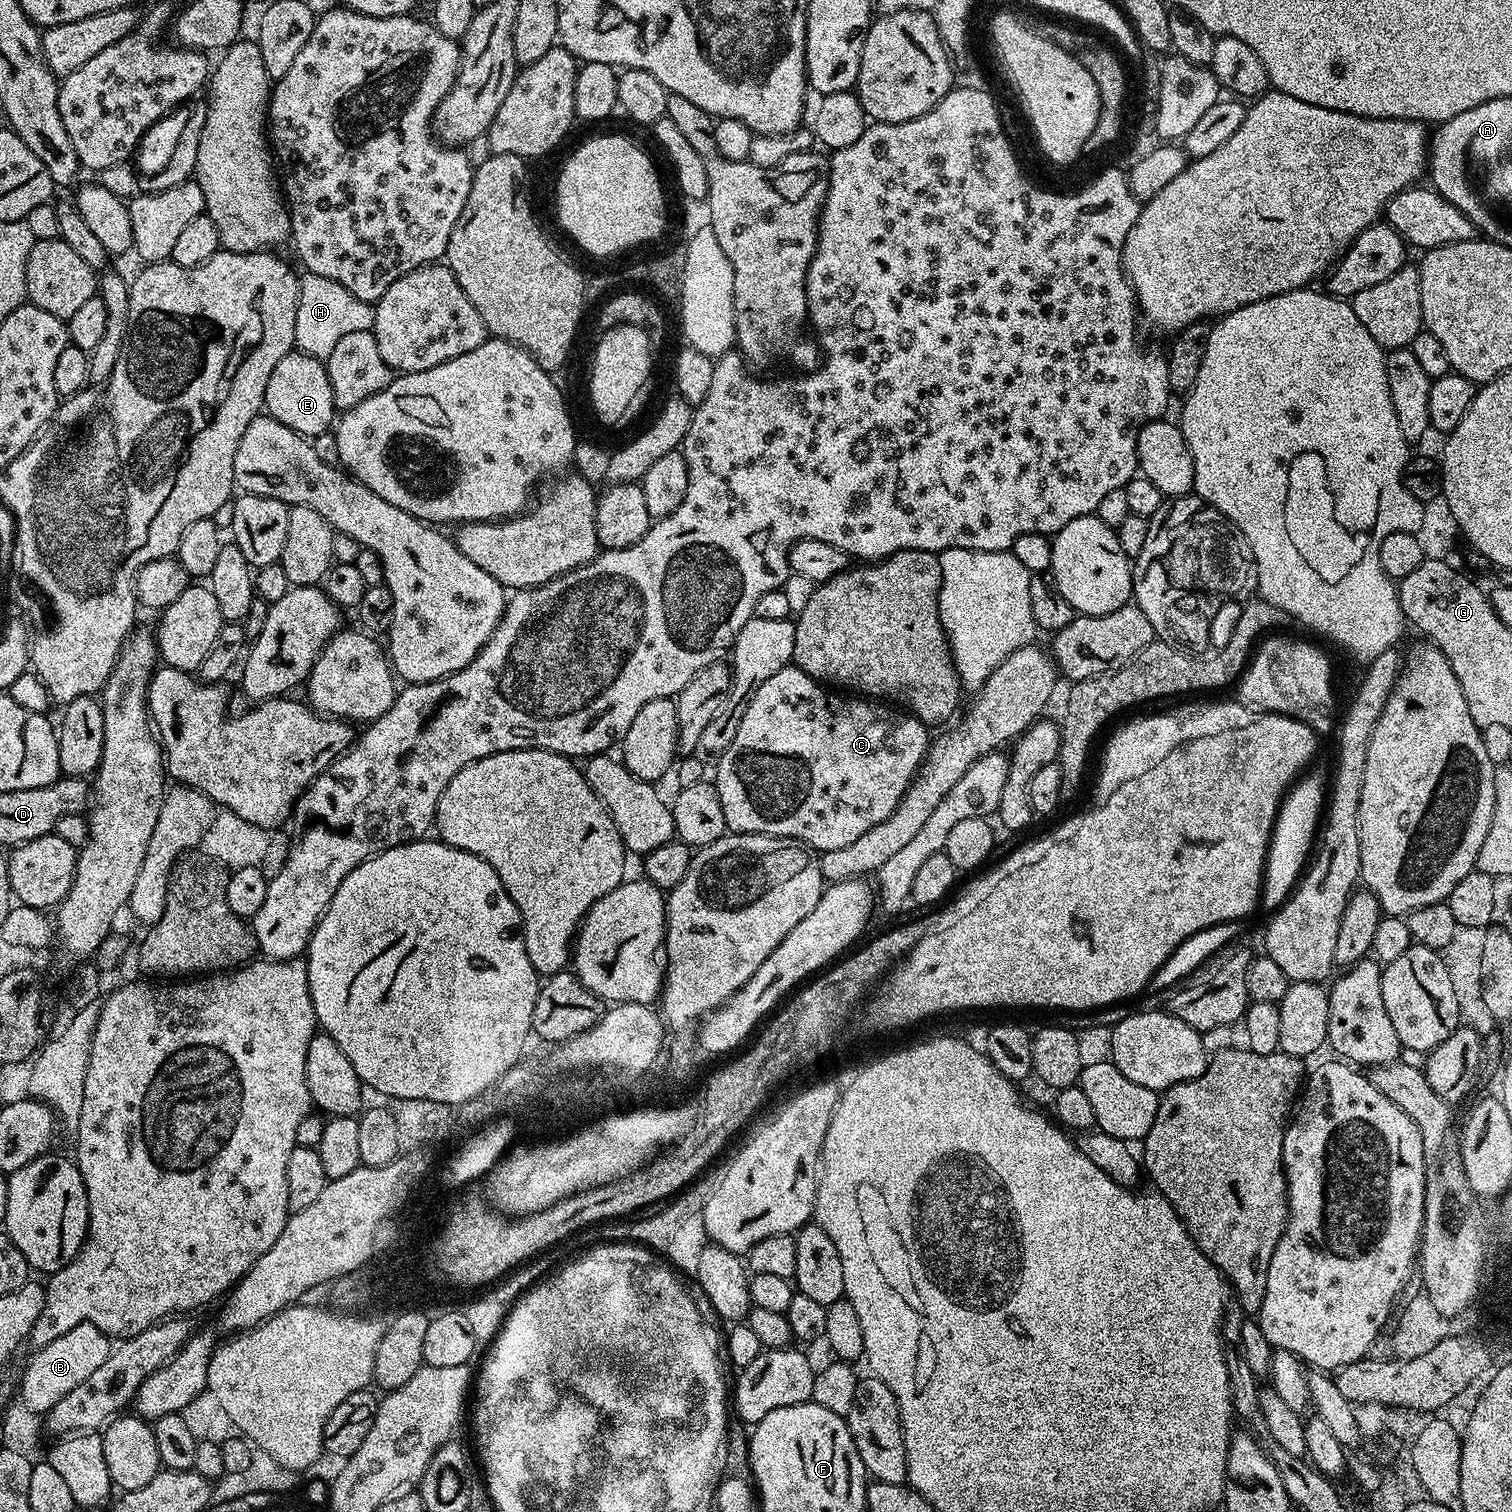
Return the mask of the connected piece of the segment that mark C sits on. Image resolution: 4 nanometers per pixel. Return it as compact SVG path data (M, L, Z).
M795 666L778 670L758 686L758 694L750 698L750 706L742 714L734 742L717 759L714 783L728 832L782 836L817 853L842 850L890 818L924 763L930 743L928 732L929 725L907 710L829 690Z

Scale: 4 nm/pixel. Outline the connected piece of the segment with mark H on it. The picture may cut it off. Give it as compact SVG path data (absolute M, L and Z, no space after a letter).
M313 272L300 276L298 322L294 322L295 347L315 360L327 361L330 350L334 350L334 345L346 338L346 334L354 334L354 330L372 331L375 317L375 307L362 298L354 298L346 286L338 286L338 282L330 282L330 278Z

